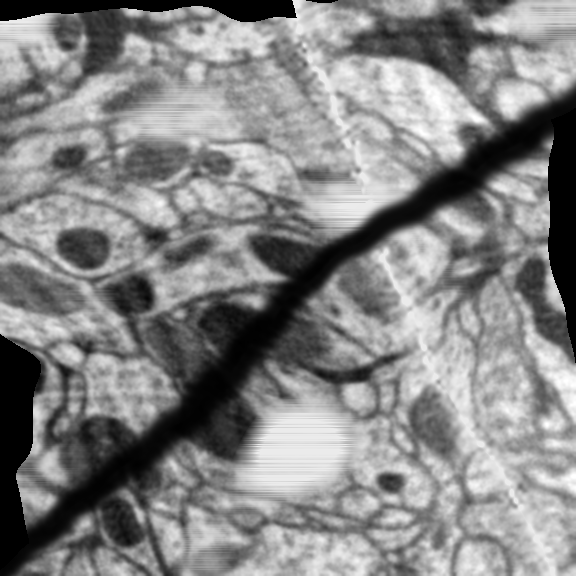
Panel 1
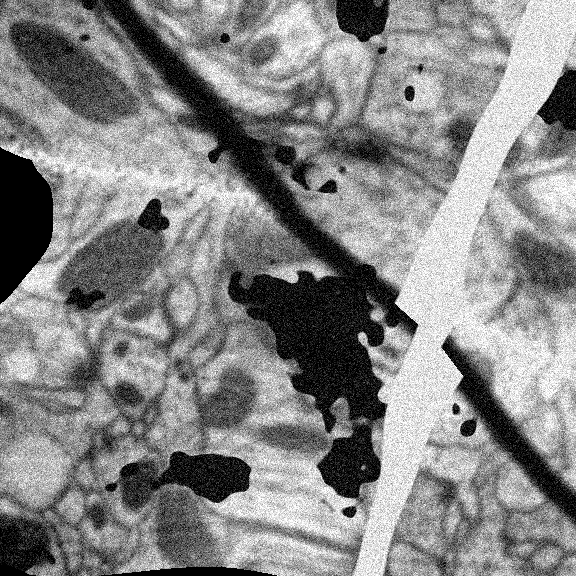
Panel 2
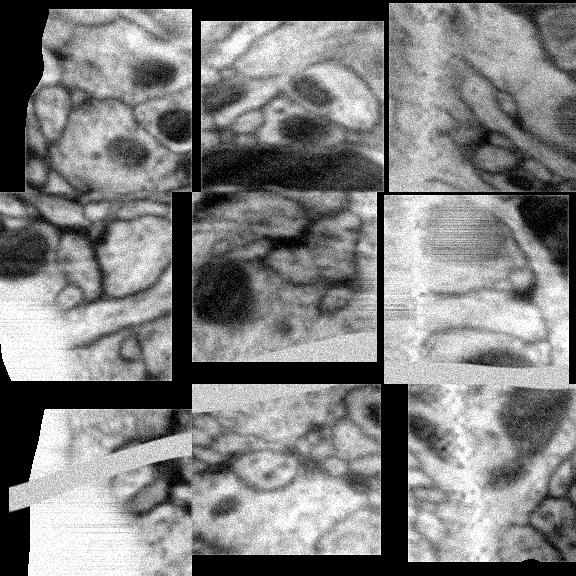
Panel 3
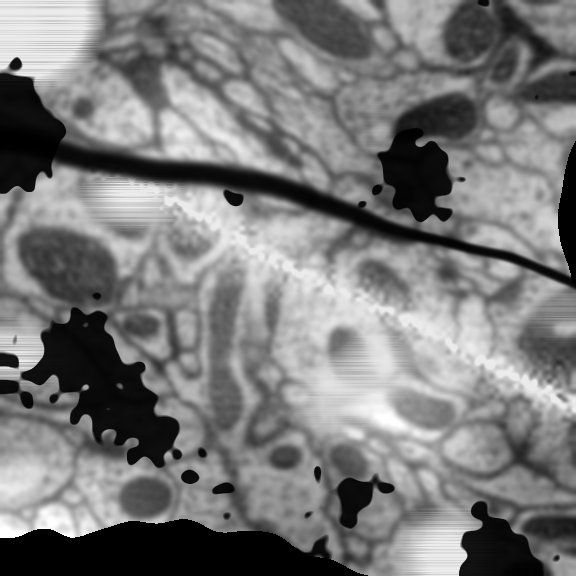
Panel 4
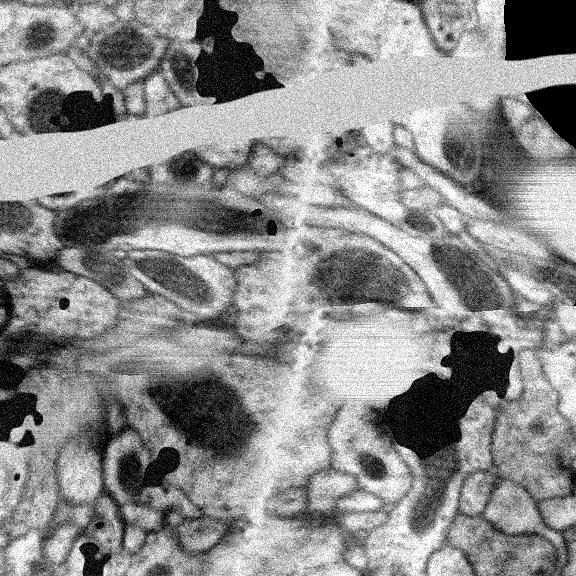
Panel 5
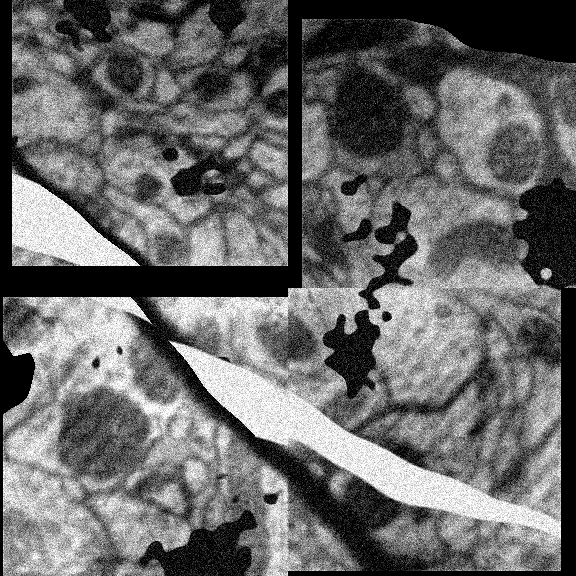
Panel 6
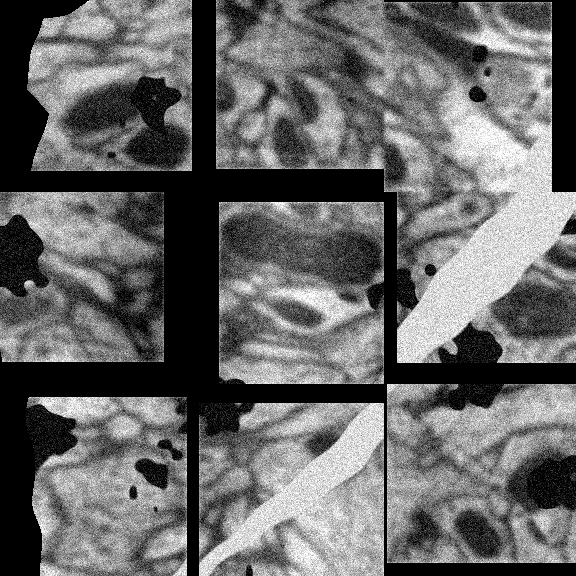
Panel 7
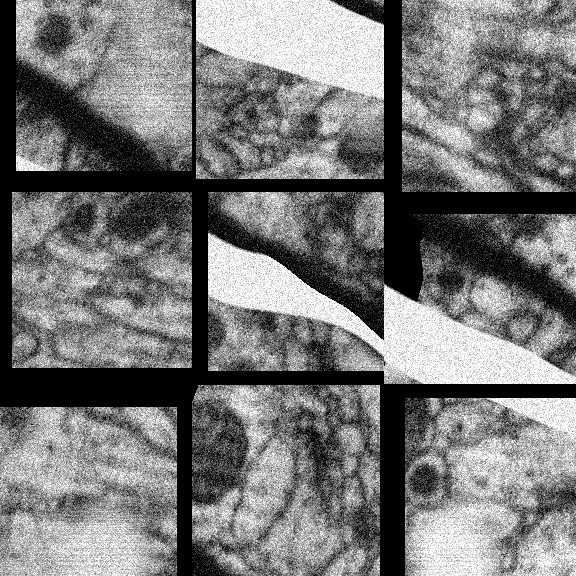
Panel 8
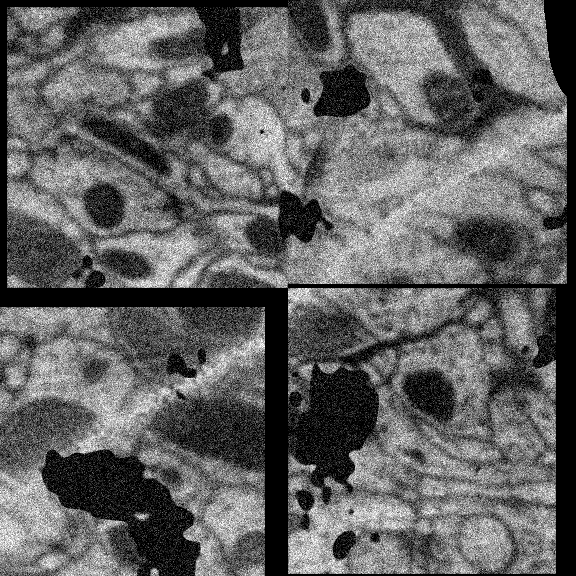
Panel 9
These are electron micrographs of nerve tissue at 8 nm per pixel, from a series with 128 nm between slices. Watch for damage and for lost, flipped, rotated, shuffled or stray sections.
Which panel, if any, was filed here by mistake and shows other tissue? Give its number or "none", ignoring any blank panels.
8

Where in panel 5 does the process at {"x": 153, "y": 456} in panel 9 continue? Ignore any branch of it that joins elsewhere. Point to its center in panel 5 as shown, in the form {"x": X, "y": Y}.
{"x": 125, "y": 466}

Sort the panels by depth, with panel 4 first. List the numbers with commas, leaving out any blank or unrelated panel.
4, 6, 2, 9, 1, 5, 3, 7

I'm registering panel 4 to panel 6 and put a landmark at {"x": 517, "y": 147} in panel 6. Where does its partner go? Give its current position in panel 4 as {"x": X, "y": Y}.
{"x": 475, "y": 30}

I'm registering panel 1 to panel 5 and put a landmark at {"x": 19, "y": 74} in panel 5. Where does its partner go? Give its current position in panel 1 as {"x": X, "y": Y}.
{"x": 30, "y": 220}

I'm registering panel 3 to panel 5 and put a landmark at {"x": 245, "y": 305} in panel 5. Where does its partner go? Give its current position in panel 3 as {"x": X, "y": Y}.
{"x": 363, "y": 222}

